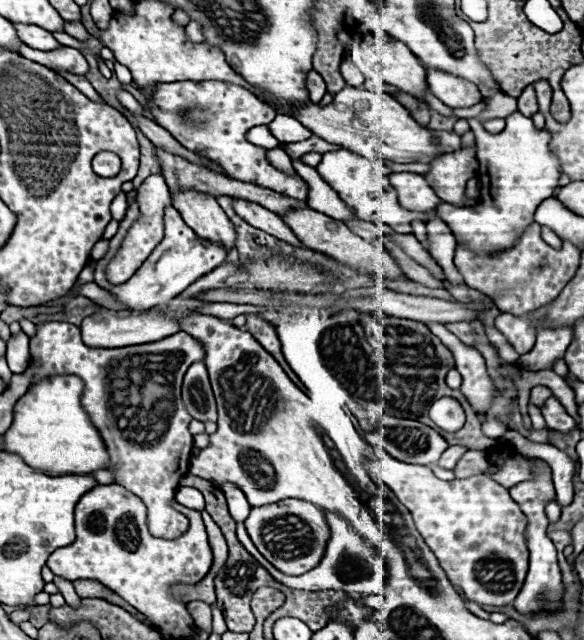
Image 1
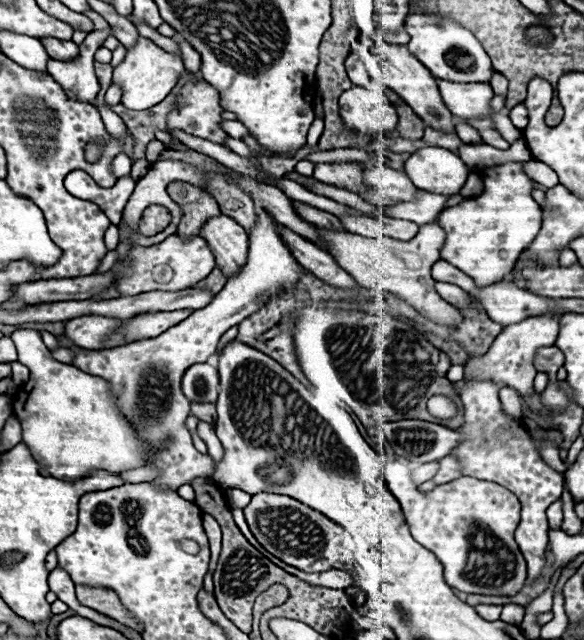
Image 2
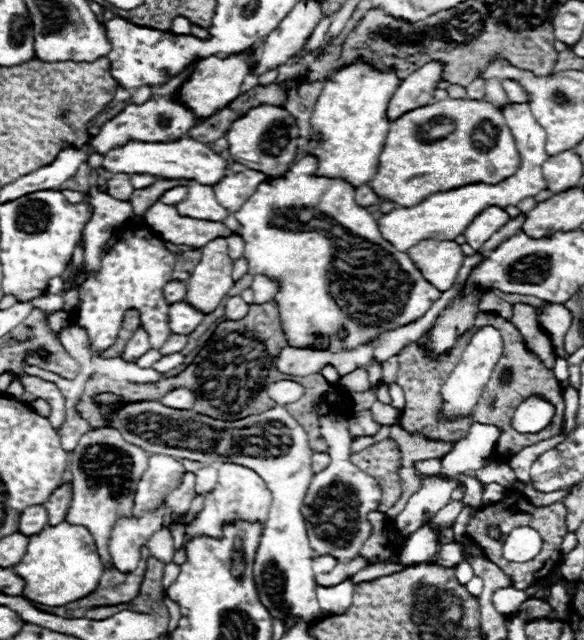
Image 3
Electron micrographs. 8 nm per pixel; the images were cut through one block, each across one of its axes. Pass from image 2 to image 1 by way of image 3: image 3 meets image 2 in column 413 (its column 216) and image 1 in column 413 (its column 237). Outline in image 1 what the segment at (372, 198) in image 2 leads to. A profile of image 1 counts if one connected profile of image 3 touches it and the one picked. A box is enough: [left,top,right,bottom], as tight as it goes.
[390,172,440,212]

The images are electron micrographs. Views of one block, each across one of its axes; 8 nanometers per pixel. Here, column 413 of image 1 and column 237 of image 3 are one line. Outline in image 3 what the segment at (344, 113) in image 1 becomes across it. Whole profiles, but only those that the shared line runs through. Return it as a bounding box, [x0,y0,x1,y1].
[224,104,298,178]

